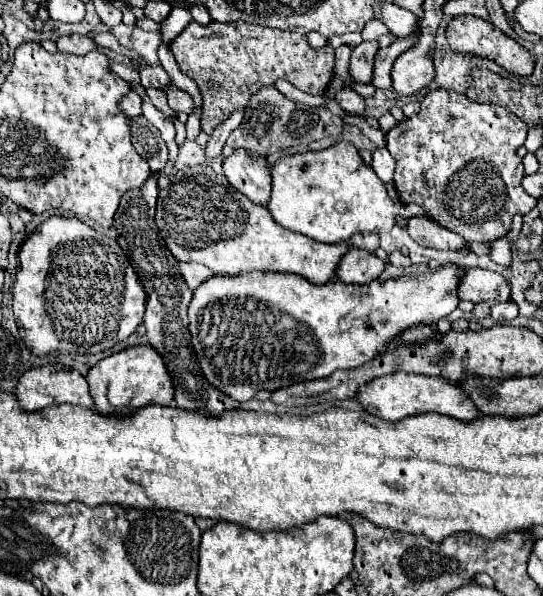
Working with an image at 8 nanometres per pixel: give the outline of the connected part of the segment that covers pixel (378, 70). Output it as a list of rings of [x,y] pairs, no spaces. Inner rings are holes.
[[[418,33],[406,37],[406,39],[394,39],[394,43],[390,43],[386,49],[380,49],[374,57],[374,85],[378,89],[390,89],[392,87],[392,79],[390,79],[390,69],[394,65],[394,59],[404,53],[406,49],[410,49],[416,41],[418,41]]]

